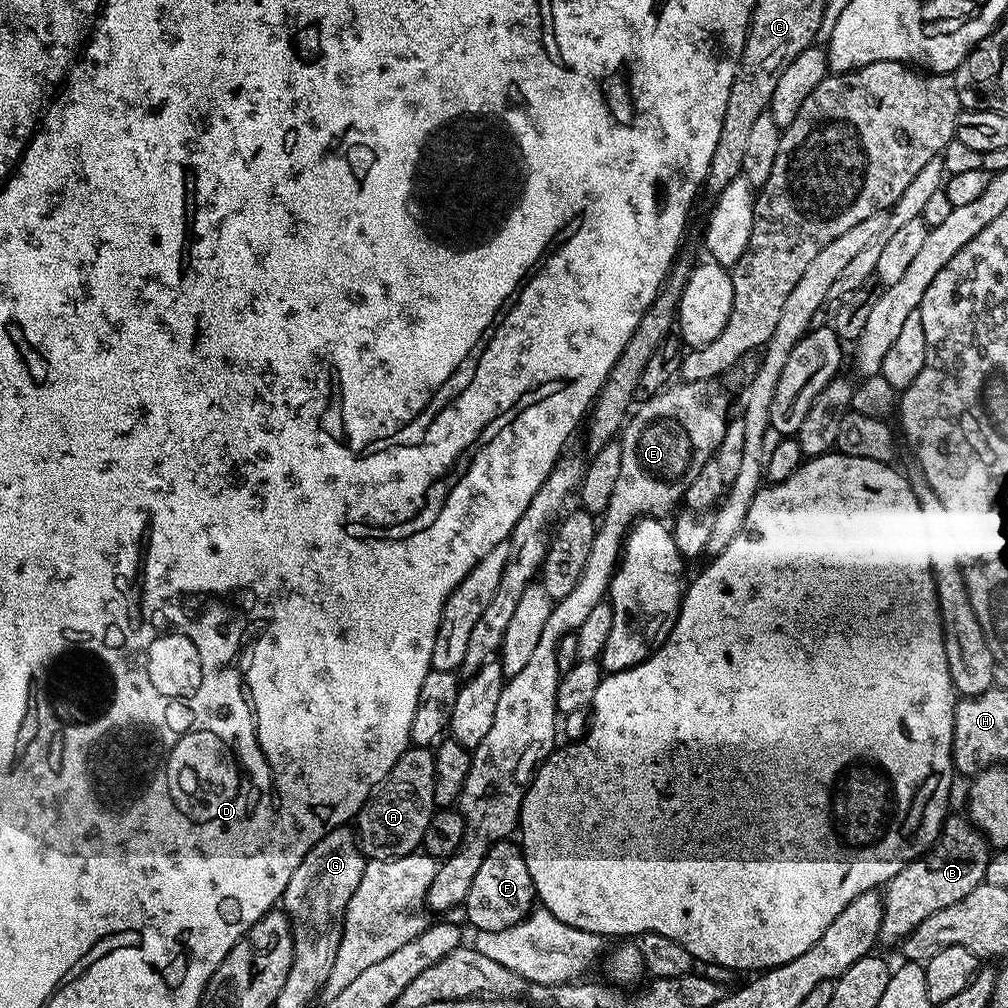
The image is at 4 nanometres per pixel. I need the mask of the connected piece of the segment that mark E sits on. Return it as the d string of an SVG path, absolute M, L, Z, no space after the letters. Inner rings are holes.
M673 383L648 401L641 403L625 419L618 436L622 446L622 466L619 467L618 482L614 482L614 494L610 497L610 506L602 513L602 519L599 521L594 546L590 546L590 558L586 558L586 570L582 570L578 586L574 586L574 590L570 590L566 598L553 603L550 619L546 621L546 626L538 638L538 646L526 661L526 666L522 666L519 674L507 677L502 694L498 694L498 706L494 710L494 726L490 726L490 731L486 733L486 738L482 738L480 745L471 749L470 774L466 778L466 786L458 801L458 811L464 815L464 842L453 856L439 865L437 874L430 883L426 904L434 911L448 912L455 904L456 907L463 905L466 894L470 894L470 882L474 882L474 874L478 874L478 866L482 866L482 858L488 853L488 849L500 840L509 839L517 831L520 807L533 778L536 777L536 769L557 747L556 694L562 675L556 661L558 642L562 642L566 634L580 628L582 622L586 622L587 616L594 611L594 606L598 606L605 599L608 586L612 583L612 573L616 571L616 565L622 555L622 545L628 529L645 516L660 518L665 515L663 512L670 511L675 504L679 505L686 494L686 486L694 482L694 474L702 470L707 460L715 457L728 429L730 417L728 417L727 398L720 392L711 396L708 391L710 388L707 384Z

